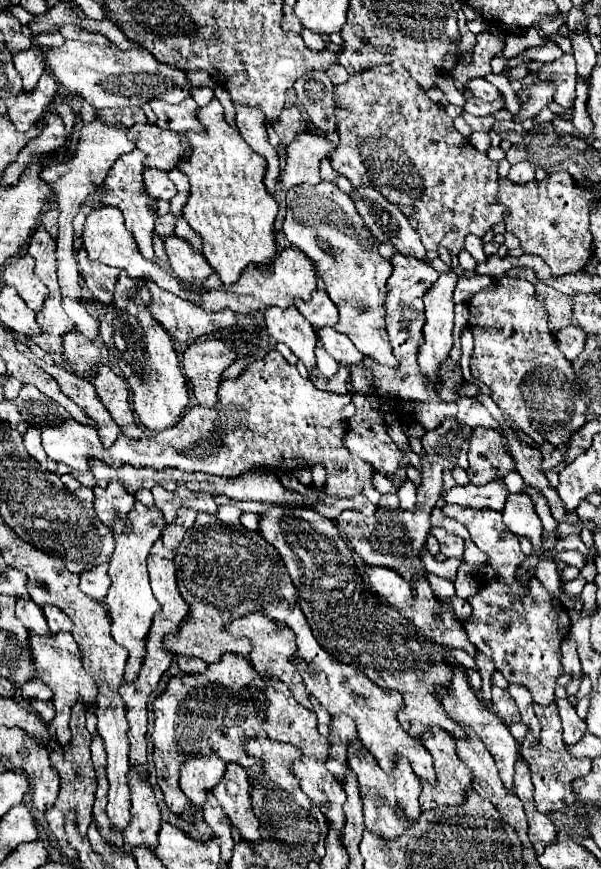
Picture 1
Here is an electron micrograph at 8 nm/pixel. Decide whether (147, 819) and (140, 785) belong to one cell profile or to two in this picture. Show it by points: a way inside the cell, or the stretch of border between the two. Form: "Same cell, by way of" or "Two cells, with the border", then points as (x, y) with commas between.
Same cell, by way of (139, 803)

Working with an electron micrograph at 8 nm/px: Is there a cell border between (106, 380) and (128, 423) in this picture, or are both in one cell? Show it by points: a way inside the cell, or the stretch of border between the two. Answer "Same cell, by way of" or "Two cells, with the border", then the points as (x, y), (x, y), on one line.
Same cell, by way of (119, 392), (116, 404)

